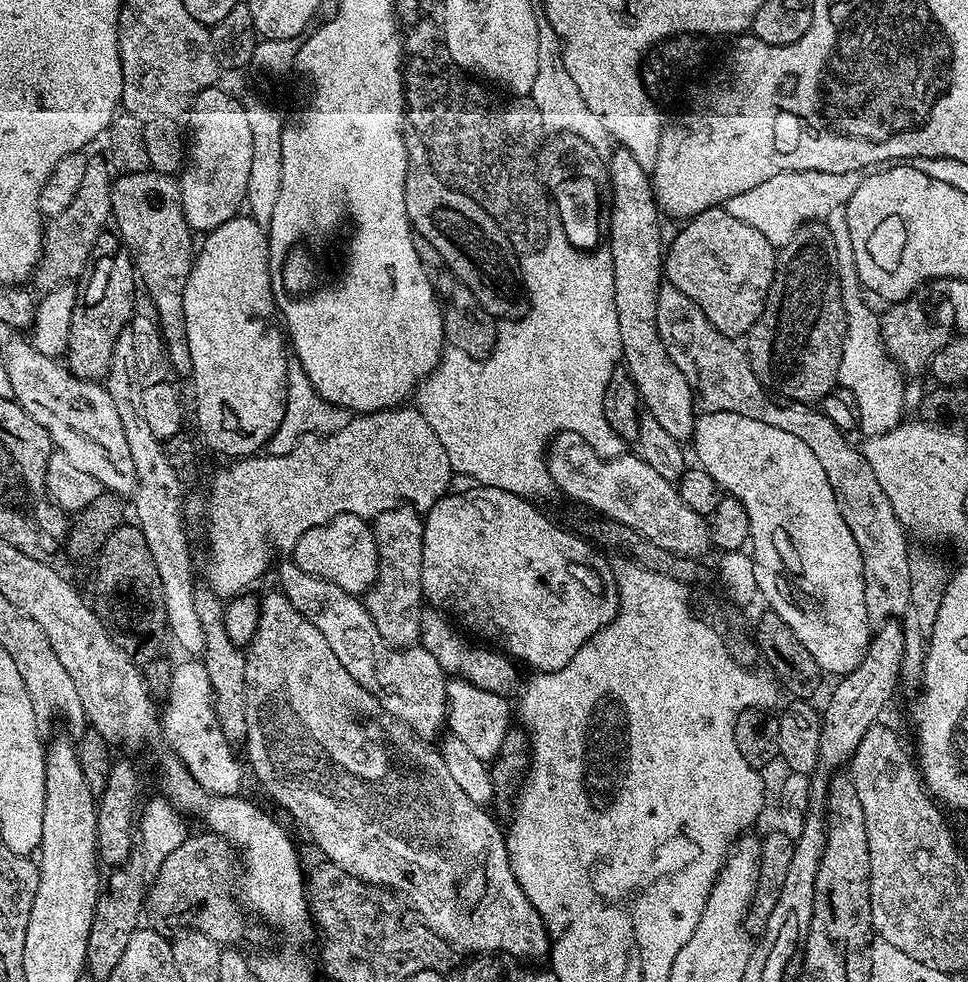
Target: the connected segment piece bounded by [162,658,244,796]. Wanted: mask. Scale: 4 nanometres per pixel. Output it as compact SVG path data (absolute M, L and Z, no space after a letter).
M184 658L184 661L172 672L168 680L168 701L162 704L162 736L168 739L171 751L176 759L183 762L186 770L194 777L206 791L215 796L235 796L241 791L240 783L244 780L244 772L236 761L233 741L222 734L222 726L216 717L214 702L212 701L212 687L210 678L206 674L206 666L196 658Z

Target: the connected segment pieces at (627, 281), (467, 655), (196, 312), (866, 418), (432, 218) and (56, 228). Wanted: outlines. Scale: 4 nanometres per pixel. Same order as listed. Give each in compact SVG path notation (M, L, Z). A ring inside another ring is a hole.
M617 147L607 157L608 183L612 190L612 213L606 216L606 251L612 255L614 262L614 310L618 310L618 334L620 335L620 351L623 367L627 368L634 386L638 390L647 415L657 419L662 430L670 434L670 438L681 442L691 441L696 430L698 401L692 391L690 382L678 366L666 354L666 346L662 346L662 338L658 334L656 319L658 318L658 294L662 283L662 265L666 255L665 241L660 241L660 219L662 213L656 206L656 192L652 189L652 178L649 169L638 166L634 154L630 150Z
M425 611L422 616L419 639L423 648L430 654L434 654L434 658L438 658L438 662L444 667L445 673L461 680L469 680L474 686L478 686L482 690L497 692L502 697L507 697L508 692L514 691L516 683L518 683L518 688L521 680L519 674L516 673L517 661L503 651L497 650L495 652L492 648L483 648L480 644L471 644L463 636L463 634L465 635L463 631L460 631L461 633L452 632L452 628L447 622L449 623L439 611Z
M237 214L230 222L222 222L214 231L203 237L204 245L199 245L192 261L190 278L186 278L186 286L182 294L182 310L186 314L186 338L190 346L190 362L192 370L192 388L196 391L196 424L204 435L204 440L216 452L227 458L243 458L257 455L267 445L268 439L278 430L282 422L282 414L286 410L286 394L288 393L288 366L290 352L286 347L286 332L278 323L278 298L272 292L272 275L268 261L268 233L265 225L253 220L251 215Z
M840 205L839 208L830 210L826 223L828 239L836 266L836 277L840 279L844 313L848 319L838 384L841 389L845 388L843 391L847 393L855 407L859 431L861 433L864 431L863 435L865 437L886 434L897 428L905 415L903 400L906 376L900 365L888 357L888 351L884 348L884 339L880 337L879 315L875 311L872 313L871 306L860 297L862 285L860 279L856 276L854 246L850 242L847 207Z
M415 130L404 132L408 151L406 166L406 214L413 232L422 234L442 254L444 266L464 289L494 318L501 321L519 320L529 310L527 295L522 294L522 260L494 218L438 178L426 154L426 146Z
M95 158L89 159L86 166L86 178L74 202L70 202L70 206L66 206L62 214L51 217L45 223L44 252L40 255L40 263L36 265L34 273L34 281L36 280L41 293L57 288L60 284L79 281L89 267L94 246L98 242L102 229L107 225L104 223L109 223L112 214L114 176L109 165L105 161L104 164Z

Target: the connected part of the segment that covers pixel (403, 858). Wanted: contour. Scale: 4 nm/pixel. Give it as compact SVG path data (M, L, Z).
M279 590L268 592L260 600L260 617L254 638L246 645L246 738L243 747L248 747L248 760L252 763L252 772L256 780L296 819L304 823L312 840L324 851L323 855L337 864L342 870L354 874L371 884L381 884L384 888L395 890L401 897L406 898L417 916L424 921L434 934L442 937L453 949L468 954L503 954L505 957L517 956L520 960L540 962L549 955L550 937L548 926L538 914L530 898L522 890L518 878L512 869L512 858L508 855L508 842L505 829L496 825L494 817L488 813L489 809L482 804L470 802L470 798L454 782L450 770L446 770L446 762L439 751L427 748L403 720L395 720L390 713L381 706L378 698L370 694L346 671L346 666L338 662L338 654L330 650L330 642L322 638L322 630L314 626L307 618L287 600Z

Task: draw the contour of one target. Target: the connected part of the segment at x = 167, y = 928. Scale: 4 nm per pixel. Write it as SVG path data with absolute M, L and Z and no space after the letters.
M201 830L197 836L185 835L182 846L178 846L178 850L170 850L170 858L161 862L155 872L156 877L153 880L151 877L146 888L146 920L155 932L175 934L190 927L197 928L228 946L239 945L236 943L240 939L249 940L252 944L262 944L267 940L269 925L244 921L245 909L234 899L238 853L217 832Z

